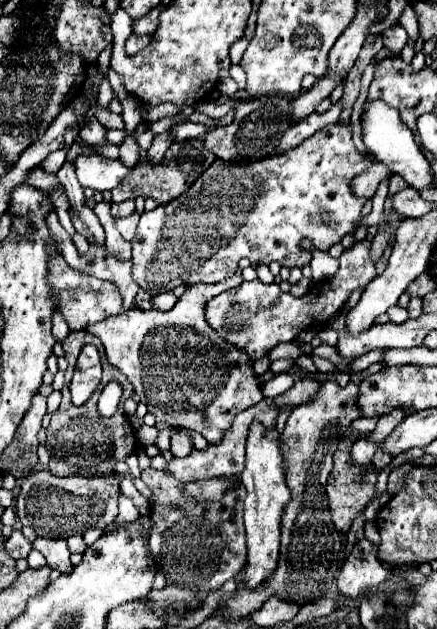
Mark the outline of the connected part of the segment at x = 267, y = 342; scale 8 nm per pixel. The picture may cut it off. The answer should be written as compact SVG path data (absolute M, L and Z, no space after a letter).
M370 240L356 242L352 248L344 250L340 256L340 268L334 278L316 282L316 292L308 292L300 298L290 292L282 292L278 284L262 284L258 280L242 282L238 288L218 294L208 300L204 306L204 316L208 324L230 344L236 344L242 352L248 352L248 358L260 360L264 358L276 344L292 342L302 330L316 330L324 326L328 320L338 314L338 310L346 304L350 294L358 288L366 288L366 284L376 276L374 260L370 258Z

